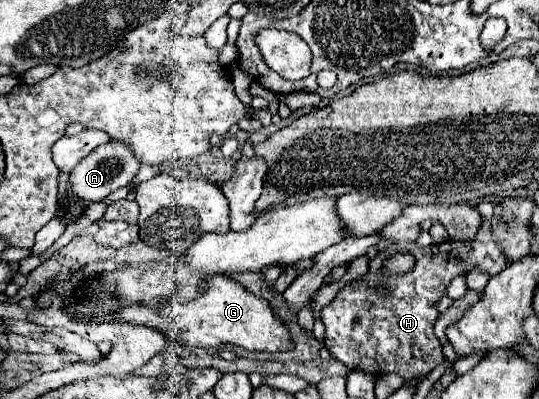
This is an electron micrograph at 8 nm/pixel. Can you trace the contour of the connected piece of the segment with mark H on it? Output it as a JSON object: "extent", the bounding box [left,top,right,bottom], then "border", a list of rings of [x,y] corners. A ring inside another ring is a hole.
{"extent":[321,202,507,380],"border":[[[481,202],[477,206],[479,214],[483,214],[483,226],[473,242],[449,240],[429,248],[421,248],[415,242],[395,242],[389,250],[377,254],[373,264],[369,264],[369,272],[383,270],[381,262],[399,250],[409,250],[415,256],[415,268],[405,274],[387,274],[387,280],[363,278],[363,282],[345,286],[333,298],[333,302],[321,310],[321,320],[327,328],[325,348],[331,352],[331,356],[349,366],[349,370],[363,368],[375,376],[395,372],[405,380],[429,374],[435,366],[445,364],[445,354],[439,338],[433,332],[433,324],[439,318],[435,306],[445,296],[449,282],[459,274],[467,274],[475,266],[491,276],[499,274],[507,266],[505,254],[491,234],[495,206],[495,202]],[[377,284],[387,284],[387,288],[377,290]]]}

